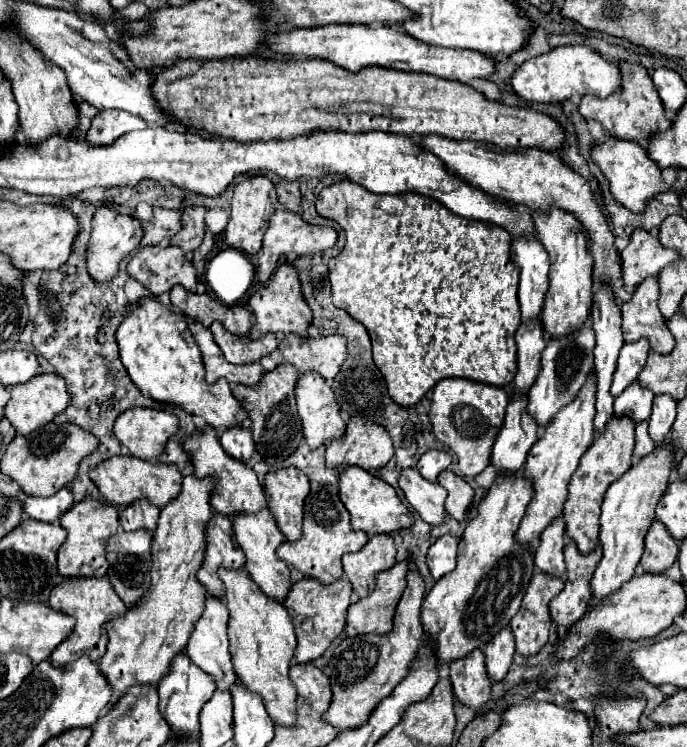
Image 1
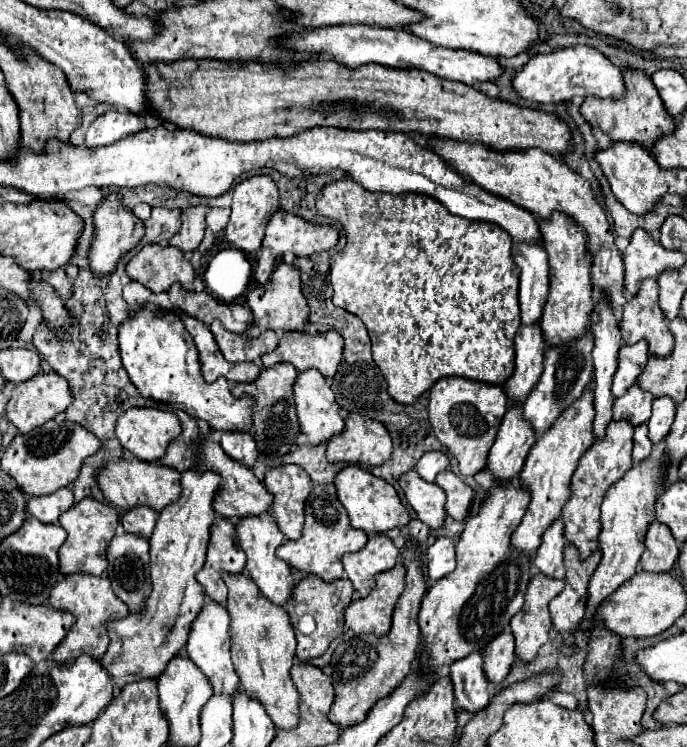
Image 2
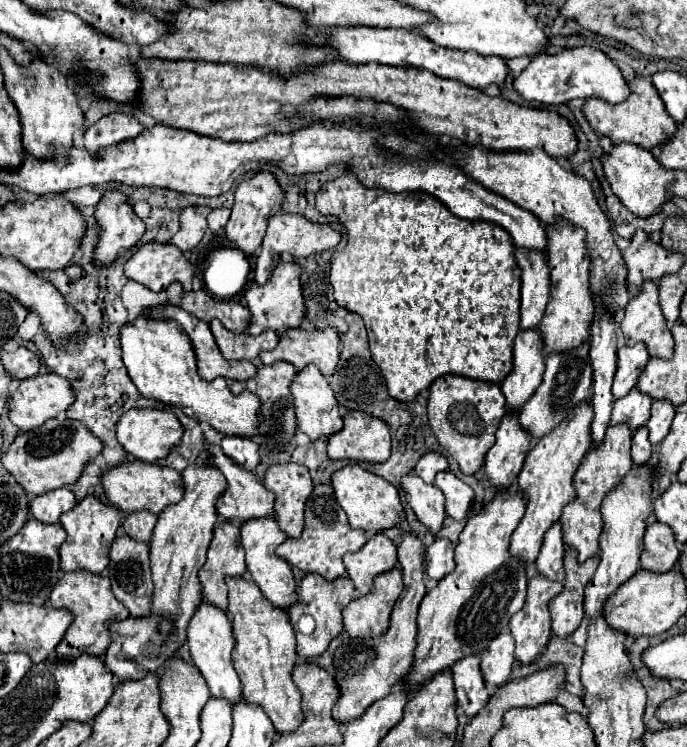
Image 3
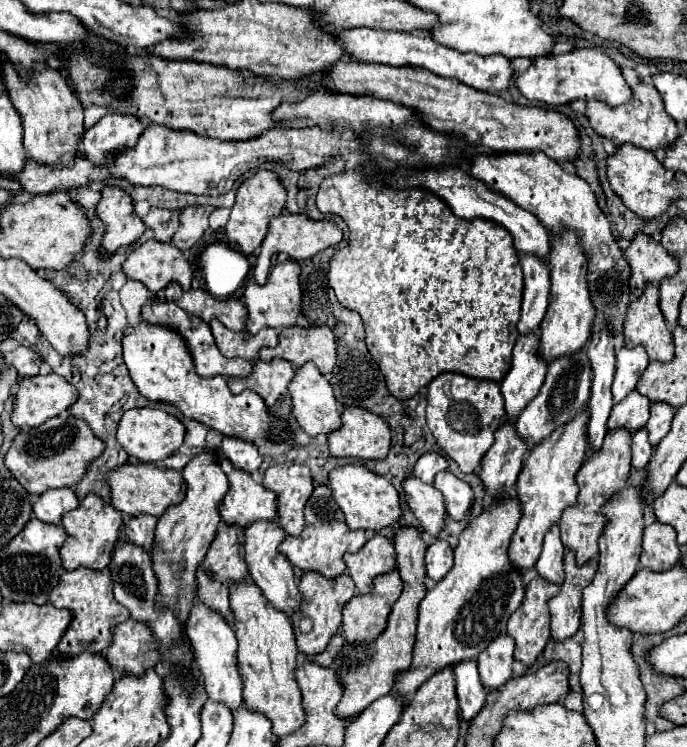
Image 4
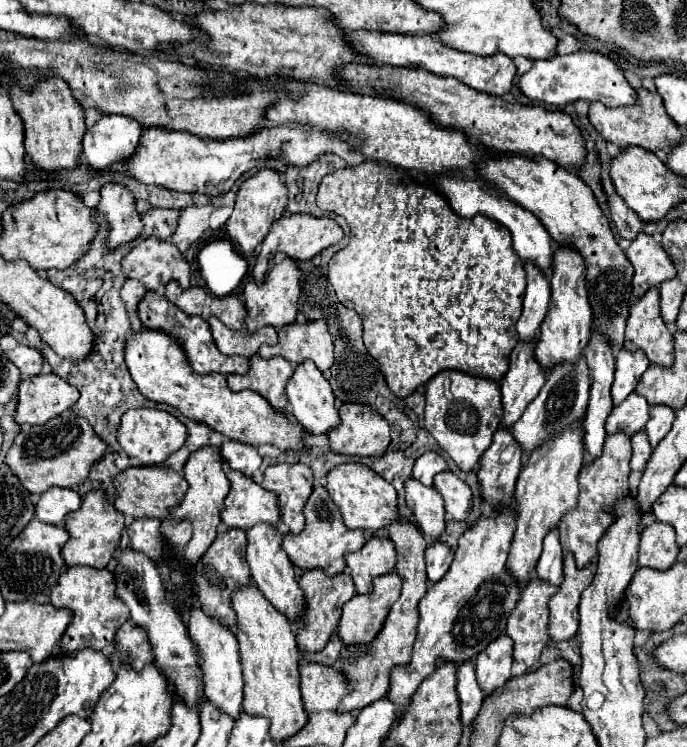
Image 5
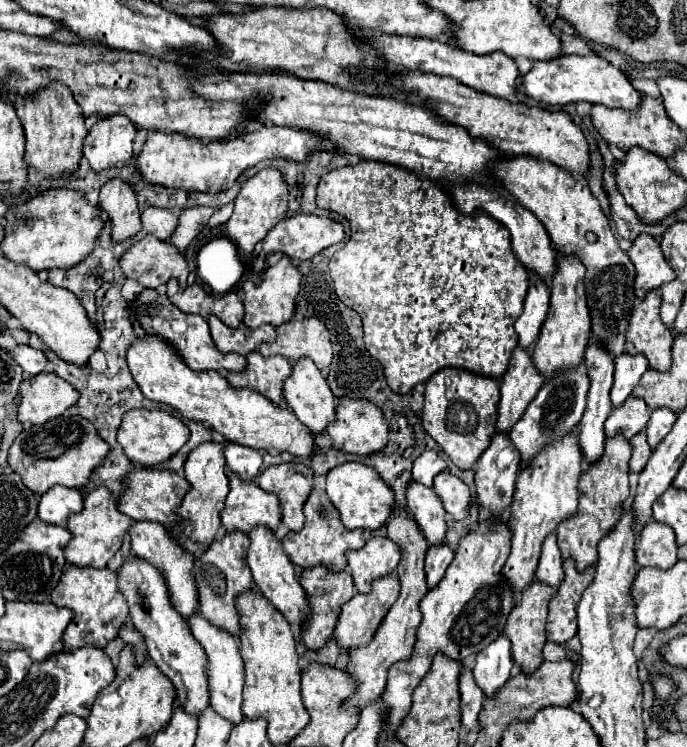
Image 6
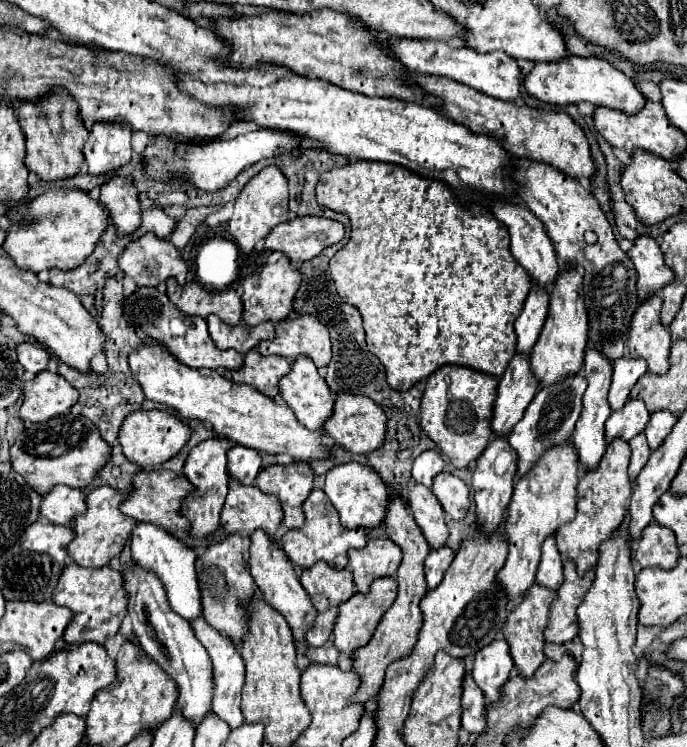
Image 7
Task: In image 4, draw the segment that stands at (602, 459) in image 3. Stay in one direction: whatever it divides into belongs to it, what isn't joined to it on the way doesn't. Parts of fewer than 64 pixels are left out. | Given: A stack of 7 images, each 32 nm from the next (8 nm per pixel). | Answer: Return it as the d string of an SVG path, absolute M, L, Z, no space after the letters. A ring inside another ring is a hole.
M612 430L606 434L604 444L600 452L592 454L580 468L576 482L580 488L578 502L576 506L568 508L564 516L560 518L560 534L562 534L562 544L564 548L572 550L576 554L576 562L582 566L588 560L592 560L598 554L598 538L602 536L606 528L606 516L602 514L602 506L612 500L618 492L622 492L628 484L628 474L630 474L630 434L626 430Z

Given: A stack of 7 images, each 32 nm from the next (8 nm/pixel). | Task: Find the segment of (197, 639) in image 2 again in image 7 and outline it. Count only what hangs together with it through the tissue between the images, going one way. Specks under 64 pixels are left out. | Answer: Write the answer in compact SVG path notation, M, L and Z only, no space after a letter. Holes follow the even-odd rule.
M204 618L194 620L192 622L192 630L196 634L196 638L204 644L204 648L208 650L210 658L212 658L212 666L214 666L214 700L212 700L212 712L224 720L230 730L236 730L244 718L240 712L240 692L244 686L244 660L236 648L236 644L232 640L228 640L226 636L222 636L220 632L216 632Z

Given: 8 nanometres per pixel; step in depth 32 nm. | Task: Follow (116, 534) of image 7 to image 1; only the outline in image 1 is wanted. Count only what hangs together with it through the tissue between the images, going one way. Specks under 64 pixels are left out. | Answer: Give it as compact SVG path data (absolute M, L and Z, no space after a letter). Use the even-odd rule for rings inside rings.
M88 498L74 504L68 512L60 516L60 526L68 532L66 542L58 550L58 572L64 578L72 576L94 576L100 578L108 570L106 542L118 530L118 510L114 506L102 506L100 502Z

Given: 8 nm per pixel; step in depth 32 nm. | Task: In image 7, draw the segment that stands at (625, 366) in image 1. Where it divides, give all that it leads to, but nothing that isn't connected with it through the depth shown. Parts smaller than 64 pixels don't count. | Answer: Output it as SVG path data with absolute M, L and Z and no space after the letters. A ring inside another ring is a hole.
M620 358L614 362L612 384L610 384L610 392L608 392L608 404L614 412L624 408L632 386L638 382L638 378L642 374L646 374L646 362L644 360Z

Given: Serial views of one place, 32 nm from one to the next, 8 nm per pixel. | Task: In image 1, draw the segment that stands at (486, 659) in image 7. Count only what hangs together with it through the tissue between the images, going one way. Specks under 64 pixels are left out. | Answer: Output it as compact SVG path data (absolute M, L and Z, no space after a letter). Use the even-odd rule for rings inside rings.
M510 630L498 632L486 644L484 656L486 656L486 672L488 672L490 680L500 682L508 674L508 668L510 668L512 658L514 658L514 636L512 636L512 632Z

